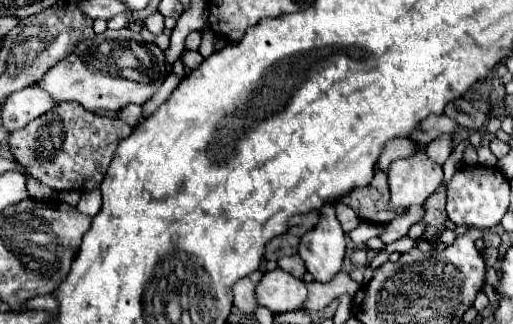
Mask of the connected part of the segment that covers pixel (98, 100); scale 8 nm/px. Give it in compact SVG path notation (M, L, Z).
M79 43L71 55L67 55L63 61L53 65L43 75L43 79L37 81L37 87L47 91L53 101L75 101L75 103L83 105L87 111L107 109L107 111L115 113L121 107L125 107L127 103L143 105L161 87L161 83L165 79L165 55L159 49L157 49L157 83L155 81L153 83L137 83L137 81L129 81L123 77L113 77L109 73L101 73L95 67L85 63L83 53L85 53L85 45Z

